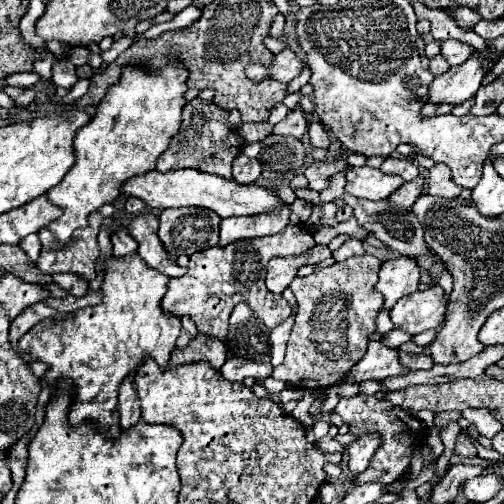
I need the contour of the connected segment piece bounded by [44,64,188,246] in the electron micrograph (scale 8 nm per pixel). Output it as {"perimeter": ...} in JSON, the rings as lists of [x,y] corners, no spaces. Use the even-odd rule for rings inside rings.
{"perimeter":[[[182,64],[166,66],[158,72],[126,66],[120,82],[114,84],[100,102],[96,116],[76,132],[76,164],[60,184],[44,194],[54,206],[64,210],[58,220],[48,224],[48,230],[56,236],[60,246],[68,244],[76,228],[88,224],[92,210],[112,204],[120,196],[126,180],[154,168],[158,156],[168,148],[170,138],[180,130],[182,106],[186,104],[184,92],[188,90],[186,76]]]}

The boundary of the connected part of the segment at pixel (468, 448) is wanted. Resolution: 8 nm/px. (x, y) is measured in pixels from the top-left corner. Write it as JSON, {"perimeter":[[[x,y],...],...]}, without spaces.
{"perimeter":[[[460,432],[458,438],[456,438],[454,454],[458,454],[458,456],[476,456],[476,446],[472,444],[472,440],[464,432]]]}

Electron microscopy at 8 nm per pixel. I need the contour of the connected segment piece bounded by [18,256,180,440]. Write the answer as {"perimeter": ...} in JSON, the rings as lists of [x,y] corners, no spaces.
{"perimeter":[[[128,256],[124,260],[112,258],[106,262],[106,276],[102,282],[104,304],[78,310],[72,320],[60,324],[42,322],[20,338],[18,348],[22,352],[48,364],[44,382],[48,382],[52,392],[58,390],[60,380],[74,382],[68,412],[70,426],[92,422],[102,436],[116,440],[122,432],[118,388],[124,378],[148,358],[156,360],[160,368],[168,366],[168,358],[180,334],[180,318],[160,312],[160,300],[168,280],[166,274],[148,268],[138,256]]]}

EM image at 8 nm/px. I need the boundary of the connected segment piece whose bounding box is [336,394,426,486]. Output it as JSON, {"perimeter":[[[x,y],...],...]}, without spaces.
{"perimeter":[[[358,394],[354,398],[340,398],[338,406],[336,406],[336,414],[342,418],[342,422],[348,424],[348,434],[354,436],[364,436],[364,434],[378,434],[380,436],[380,446],[374,452],[368,468],[364,472],[360,472],[356,478],[350,478],[348,482],[362,486],[362,484],[392,484],[394,480],[402,478],[408,468],[410,468],[410,456],[412,456],[412,446],[418,444],[418,440],[424,440],[426,436],[426,426],[410,416],[410,412],[398,408],[398,406],[390,406],[386,400],[378,400],[376,396],[364,396]]]}

